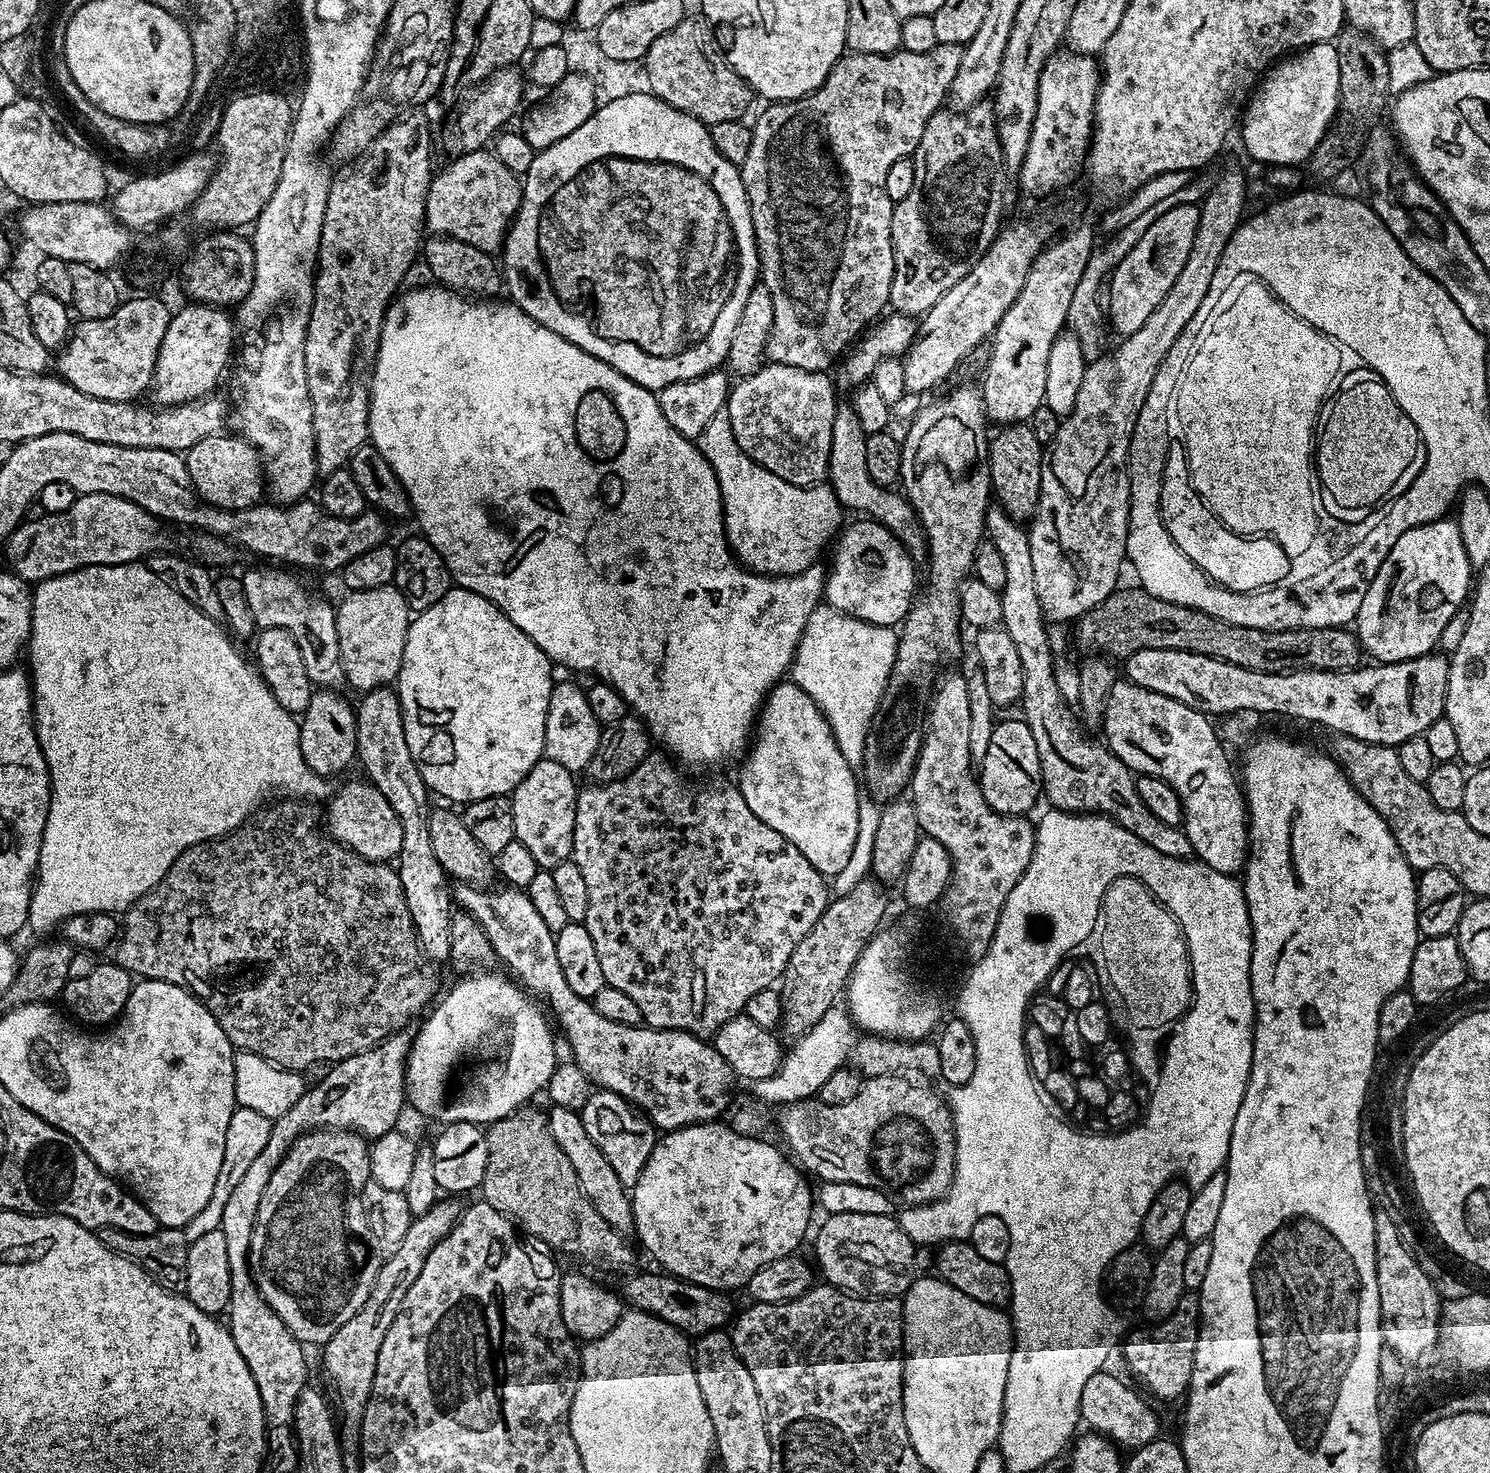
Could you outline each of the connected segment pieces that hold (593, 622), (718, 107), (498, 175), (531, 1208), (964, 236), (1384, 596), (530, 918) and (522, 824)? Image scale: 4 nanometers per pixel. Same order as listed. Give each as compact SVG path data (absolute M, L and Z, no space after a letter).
M443 286L433 287L416 288L413 292L401 291L389 303L388 310L384 313L384 325L380 327L380 345L376 351L376 363L372 365L370 373L368 438L378 450L378 454L382 454L382 458L386 458L386 462L390 462L390 470L394 470L394 474L398 474L398 482L402 482L412 503L414 520L420 523L419 531L424 539L430 542L430 546L434 546L434 550L438 550L438 554L442 554L448 572L452 575L453 585L470 590L474 594L482 594L482 598L486 598L491 604L498 605L506 614L506 618L510 618L510 622L514 622L514 626L518 626L518 630L526 633L548 655L548 659L552 661L553 665L565 664L566 667L573 668L576 672L593 672L596 675L593 677L599 678L611 688L616 688L618 694L622 694L622 698L627 702L629 709L644 721L649 733L655 739L657 736L669 748L667 751L677 761L685 760L688 764L716 764L719 760L732 760L736 755L739 757L749 747L750 737L753 735L754 725L760 709L764 706L765 698L777 684L785 679L786 673L793 667L796 660L796 647L802 638L802 630L806 630L806 622L810 618L810 614L816 608L821 607L824 600L825 565L817 562L810 565L805 572L798 573L797 576L761 576L759 572L751 572L749 568L745 568L728 546L728 539L724 533L724 503L718 486L718 478L714 474L710 462L706 462L706 458L693 441L678 434L678 430L674 430L674 426L670 426L670 422L666 422L656 401L657 393L653 389L638 386L630 378L626 378L618 370L611 368L606 362L594 358L586 350L574 346L566 338L554 334L554 330L542 326L537 320L527 316L514 303L496 304L498 302L489 302L483 298L469 298L467 295L451 291Z
M703 14L695 15L684 15L682 22L674 30L666 30L644 55L642 67L648 75L647 91L709 126L714 122L739 120L754 101L754 93L714 43L714 29L708 19Z
M486 148L461 153L454 159L456 160L452 161L442 172L437 171L433 175L427 192L425 227L433 235L452 237L484 253L495 255L501 251L511 220L521 206L523 196L521 179L517 173L512 172L499 160L496 153Z
M532 1107L518 1108L506 1118L487 1125L488 1161L482 1185L483 1203L494 1206L494 1210L508 1217L521 1233L557 1253L577 1256L608 1272L627 1273L636 1256L624 1241L627 1240L625 1233L614 1230L610 1222L594 1210L590 1198L580 1189L570 1158L562 1154L562 1148L550 1134L547 1115Z
M988 102L963 110L936 112L911 157L914 166L914 187L906 198L895 201L892 210L892 249L894 250L894 278L890 286L889 305L897 313L919 317L929 312L986 254L993 238L1002 227L1000 210L1004 206L1004 155L996 133L996 113Z
M1455 519L1435 520L1414 526L1414 530L1406 530L1406 534L1394 542L1390 554L1386 554L1378 574L1374 574L1374 582L1368 584L1366 598L1362 598L1362 606L1354 621L1354 631L1361 649L1367 655L1369 652L1373 661L1382 664L1429 655L1439 645L1446 624L1465 607L1473 584L1474 569L1462 544L1462 534Z
M457 883L454 900L482 926L495 959L501 960L537 1001L548 1003L547 1011L556 1015L568 1039L573 1063L588 1080L603 1091L619 1094L664 1132L719 1119L730 1102L732 1082L736 1078L714 1046L688 1032L622 1026L610 1022L610 1018L602 1018L602 1014L594 1010L591 999L574 994L574 990L566 986L562 965L558 963L555 935L550 926L542 922L538 910L534 910L534 902L530 902L527 891L511 886L501 889L501 892L488 892L492 890Z
M541 758L536 765L518 782L518 786L510 793L514 810L514 834L530 854L534 854L534 862L541 869L551 870L564 860L569 859L574 846L574 814L576 813L577 777L566 766L558 766L558 762Z

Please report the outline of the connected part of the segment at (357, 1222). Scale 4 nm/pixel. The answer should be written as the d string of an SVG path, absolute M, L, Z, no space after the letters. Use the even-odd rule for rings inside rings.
M343 1128L306 1132L292 1143L282 1162L278 1162L278 1170L270 1174L270 1182L266 1182L266 1190L262 1190L262 1202L258 1202L248 1269L270 1310L286 1322L290 1334L305 1346L327 1344L342 1325L358 1314L382 1263L364 1209L364 1187L372 1179L369 1147L369 1141L361 1133Z

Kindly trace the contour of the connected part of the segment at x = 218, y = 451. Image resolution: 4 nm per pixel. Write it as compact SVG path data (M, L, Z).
M239 434L224 435L207 436L188 449L186 459L192 487L205 504L213 504L216 508L225 508L231 512L252 508L261 503L266 492L260 453L250 441Z

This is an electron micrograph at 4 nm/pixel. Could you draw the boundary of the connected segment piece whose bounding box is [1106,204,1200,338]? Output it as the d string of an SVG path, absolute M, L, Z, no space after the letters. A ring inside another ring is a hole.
M1195 204L1179 205L1163 212L1148 229L1140 232L1138 242L1122 262L1116 264L1108 284L1110 294L1110 310L1106 320L1112 323L1117 337L1123 338L1134 334L1154 310L1158 310L1158 302L1166 298L1166 290L1174 286L1174 278L1186 266L1186 257L1190 255L1190 246L1194 246L1194 234L1198 230L1199 207Z

